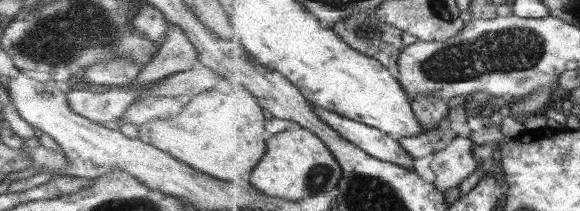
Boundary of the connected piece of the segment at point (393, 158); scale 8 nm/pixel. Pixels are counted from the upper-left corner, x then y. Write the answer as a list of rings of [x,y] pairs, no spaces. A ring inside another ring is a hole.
[[[318,105],[315,107],[320,120],[331,125],[332,129],[340,133],[340,136],[359,146],[366,153],[415,171],[413,169],[413,157],[402,148],[398,140],[380,131],[380,129],[371,127],[371,125],[347,119],[338,113],[332,113],[318,107]]]

